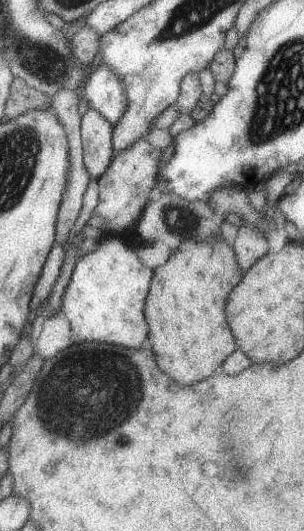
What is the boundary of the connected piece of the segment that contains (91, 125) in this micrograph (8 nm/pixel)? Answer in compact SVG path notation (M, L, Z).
M90 106L80 123L84 164L92 179L99 179L114 157L114 125L101 112Z

